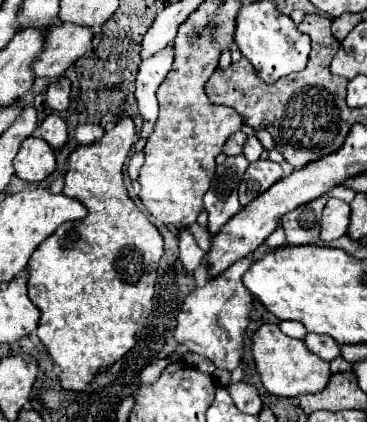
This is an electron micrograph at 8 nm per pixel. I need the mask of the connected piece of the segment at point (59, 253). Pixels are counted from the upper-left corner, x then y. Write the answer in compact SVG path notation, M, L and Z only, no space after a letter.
M125 117L99 141L77 147L69 155L63 193L81 201L89 215L81 221L57 227L55 233L37 247L27 263L29 299L41 311L37 335L47 347L53 363L61 367L59 381L63 389L83 391L97 373L121 359L137 343L139 333L153 311L153 287L157 279L157 265L163 255L163 237L147 215L137 209L123 185L121 169L133 147L133 139L133 119Z

